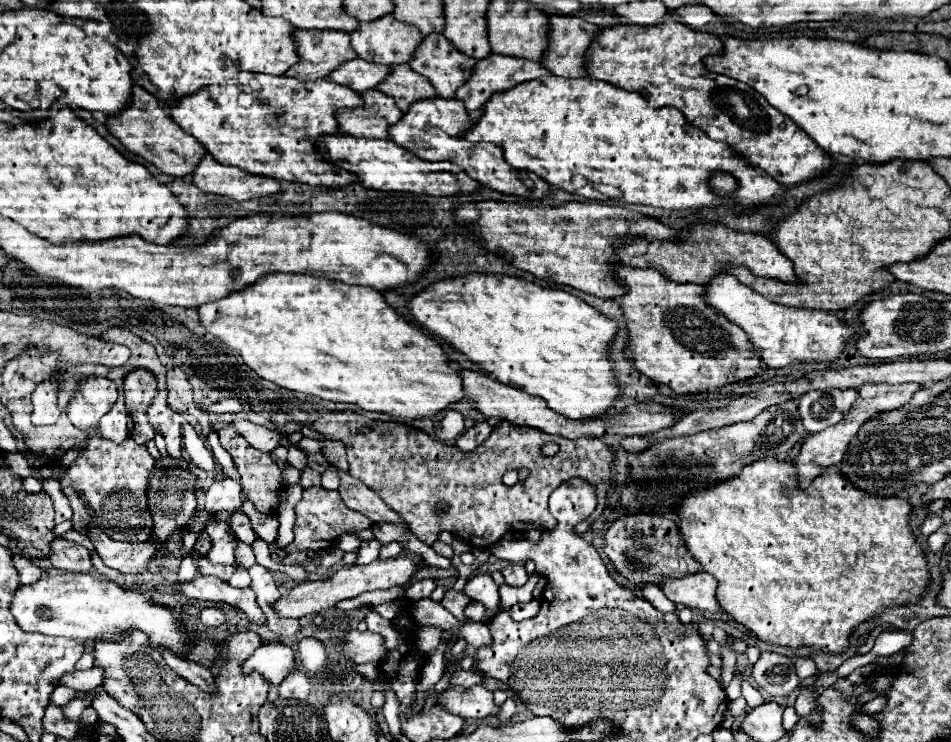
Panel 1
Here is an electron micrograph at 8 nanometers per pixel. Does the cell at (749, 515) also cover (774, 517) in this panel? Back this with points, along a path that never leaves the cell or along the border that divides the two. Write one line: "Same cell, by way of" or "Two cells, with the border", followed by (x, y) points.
Same cell, by way of (761, 518)

